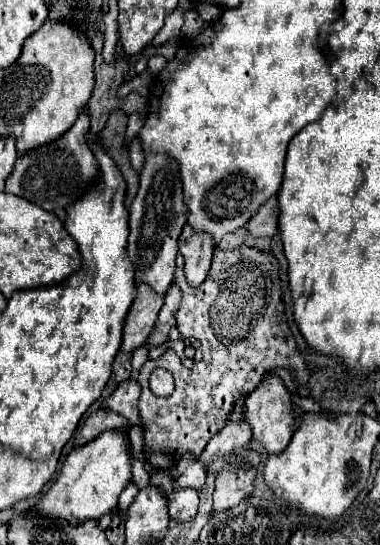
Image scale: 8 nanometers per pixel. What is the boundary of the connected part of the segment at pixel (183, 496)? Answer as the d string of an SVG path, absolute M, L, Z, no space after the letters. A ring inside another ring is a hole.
M176 489L170 495L170 517L176 521L188 521L198 511L198 491L196 489Z

